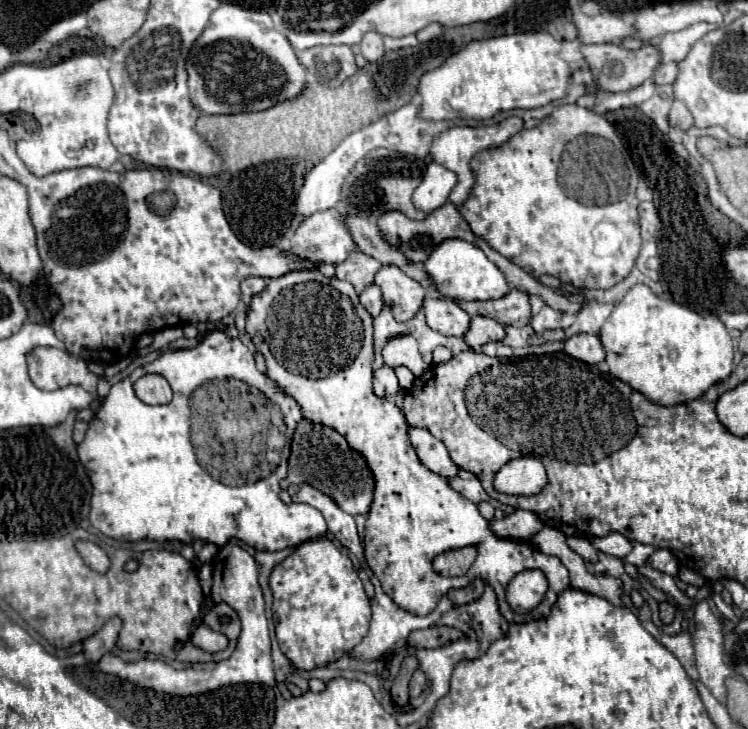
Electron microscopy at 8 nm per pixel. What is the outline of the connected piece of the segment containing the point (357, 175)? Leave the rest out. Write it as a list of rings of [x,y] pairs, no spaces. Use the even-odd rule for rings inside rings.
[[[374,149],[370,151],[362,161],[356,163],[356,167],[350,171],[348,179],[342,185],[340,203],[344,211],[356,215],[356,217],[380,217],[384,211],[400,211],[410,219],[424,219],[426,213],[418,211],[412,205],[412,193],[422,181],[422,163],[414,155],[404,155],[390,149]]]

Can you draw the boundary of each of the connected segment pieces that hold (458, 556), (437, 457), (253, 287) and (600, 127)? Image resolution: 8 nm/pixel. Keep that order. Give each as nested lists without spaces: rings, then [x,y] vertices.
[[[470,545],[470,547],[462,547],[462,549],[436,555],[434,569],[444,577],[456,577],[456,575],[464,575],[474,563],[474,559],[476,559],[476,547]]]
[[[408,427],[408,441],[416,449],[420,461],[430,471],[434,471],[442,477],[452,477],[452,475],[458,473],[458,467],[450,459],[444,443],[440,439],[436,439],[432,433],[428,433],[426,429]]]
[[[248,277],[248,279],[242,281],[242,295],[246,299],[250,299],[252,295],[258,295],[260,291],[264,291],[264,287],[266,287],[264,279],[260,279],[260,277]]]
[[[562,105],[556,107],[552,115],[542,121],[542,125],[516,133],[508,143],[498,149],[480,151],[470,161],[470,167],[476,173],[474,187],[468,199],[458,207],[458,211],[476,237],[484,239],[494,251],[504,255],[514,265],[522,267],[534,279],[538,279],[540,275],[552,275],[558,277],[562,283],[570,283],[578,289],[610,289],[630,275],[642,245],[636,211],[638,199],[634,195],[636,179],[632,179],[630,191],[620,203],[612,203],[606,207],[586,207],[566,197],[556,181],[560,151],[564,151],[568,139],[576,139],[576,135],[586,133],[604,135],[610,141],[620,141],[614,127],[602,115],[596,115],[594,111],[578,105]]]

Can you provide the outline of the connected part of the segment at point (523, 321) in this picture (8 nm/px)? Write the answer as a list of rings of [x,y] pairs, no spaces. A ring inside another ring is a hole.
[[[512,289],[508,295],[494,299],[494,301],[468,301],[468,303],[460,303],[460,307],[466,313],[470,313],[470,317],[482,315],[482,317],[490,317],[502,325],[524,327],[530,321],[528,295],[518,289]]]

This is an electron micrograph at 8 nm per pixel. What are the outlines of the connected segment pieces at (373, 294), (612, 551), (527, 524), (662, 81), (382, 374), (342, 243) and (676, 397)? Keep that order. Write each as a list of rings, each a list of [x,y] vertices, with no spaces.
[[[370,285],[368,289],[364,289],[364,291],[360,293],[360,303],[366,307],[366,311],[368,311],[372,317],[380,315],[380,311],[382,311],[382,305],[384,305],[380,289],[378,289],[376,285]]]
[[[616,531],[608,533],[608,535],[602,537],[602,539],[592,539],[592,545],[594,545],[598,551],[604,551],[604,553],[622,559],[626,553],[632,551],[632,543],[622,534],[616,533],[616,535],[614,535],[614,533],[616,533]]]
[[[516,509],[514,513],[502,517],[502,519],[490,519],[490,531],[494,531],[498,537],[516,537],[516,539],[530,539],[542,529],[542,521],[532,515],[532,511]]]
[[[662,63],[662,65],[658,67],[656,75],[654,75],[654,83],[656,83],[658,87],[670,85],[670,83],[674,83],[676,75],[678,75],[678,65],[676,65],[676,63]]]
[[[384,365],[378,371],[374,371],[374,393],[378,397],[394,397],[398,393],[398,379],[392,367]]]
[[[326,209],[306,217],[290,239],[288,251],[298,259],[312,259],[312,263],[340,265],[354,249],[344,227],[344,215],[342,211]]]
[[[634,285],[614,307],[600,331],[600,341],[606,351],[610,375],[616,375],[616,379],[628,383],[646,399],[652,399],[652,403],[664,407],[688,403],[704,395],[712,383],[724,381],[732,373],[732,339],[724,323],[716,315],[700,315],[672,299],[660,299],[646,285]]]

